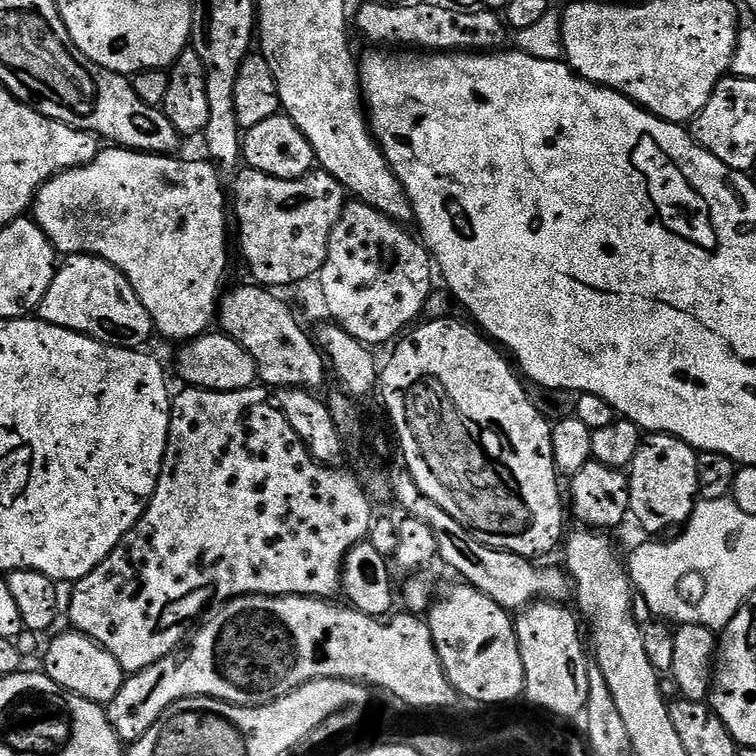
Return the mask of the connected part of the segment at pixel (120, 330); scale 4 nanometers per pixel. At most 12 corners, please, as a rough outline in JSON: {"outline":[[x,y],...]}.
{"outline":[[96,256],[57,267],[38,316],[115,348],[154,336],[130,282]]}

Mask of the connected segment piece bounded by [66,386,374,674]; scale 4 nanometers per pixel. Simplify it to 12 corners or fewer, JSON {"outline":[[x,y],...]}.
{"outline":[[263,387],[175,393],[148,509],[66,620],[128,674],[369,539]]}

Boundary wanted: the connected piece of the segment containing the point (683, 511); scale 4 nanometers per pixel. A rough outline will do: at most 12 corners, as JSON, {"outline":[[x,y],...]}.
{"outline":[[648,434],[628,472],[630,516],[683,526],[700,500],[698,453]]}

